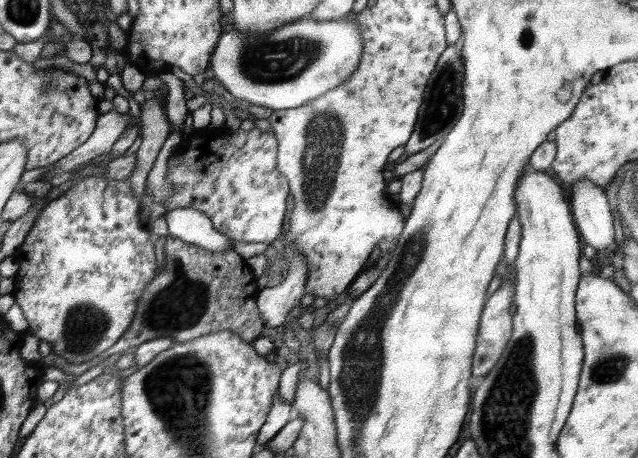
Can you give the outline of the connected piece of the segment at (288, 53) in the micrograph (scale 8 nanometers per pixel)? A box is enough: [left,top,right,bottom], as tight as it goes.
[210,17,362,110]

